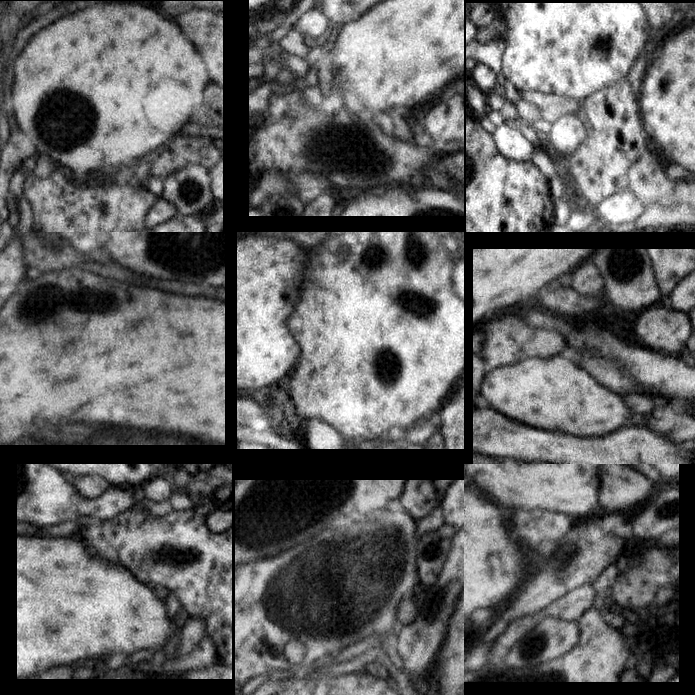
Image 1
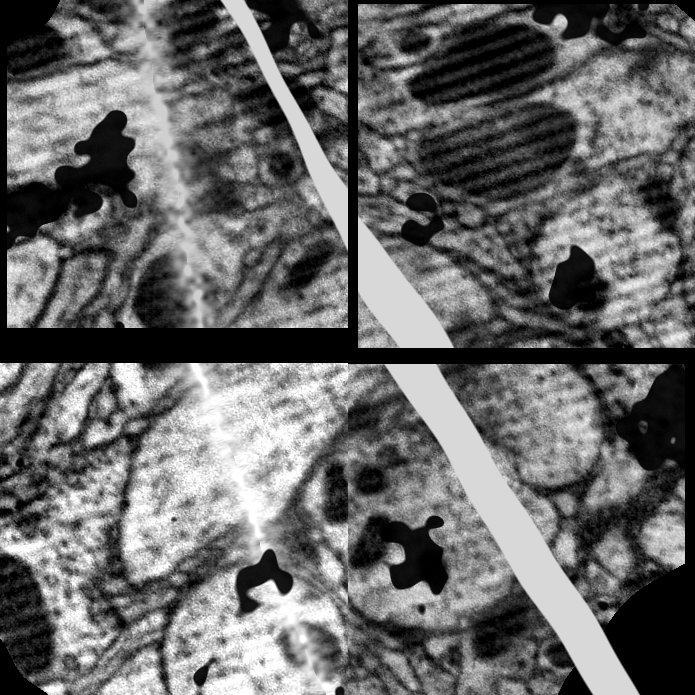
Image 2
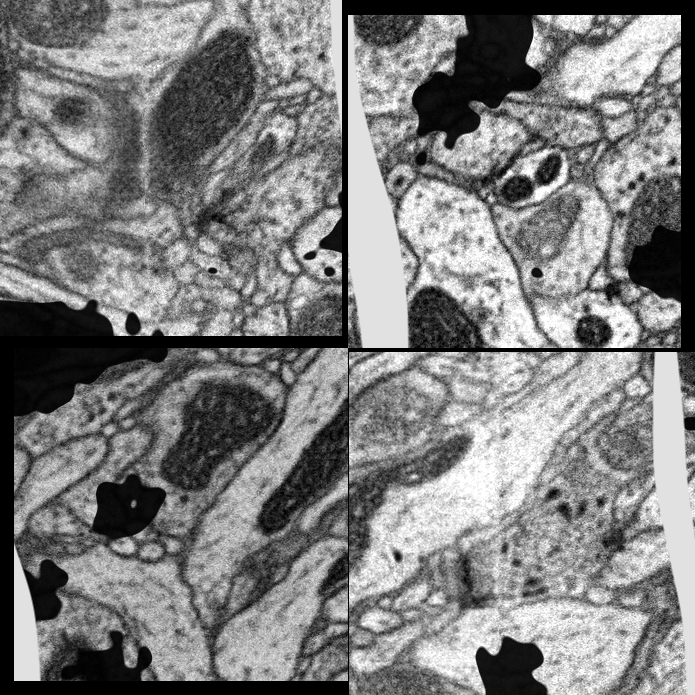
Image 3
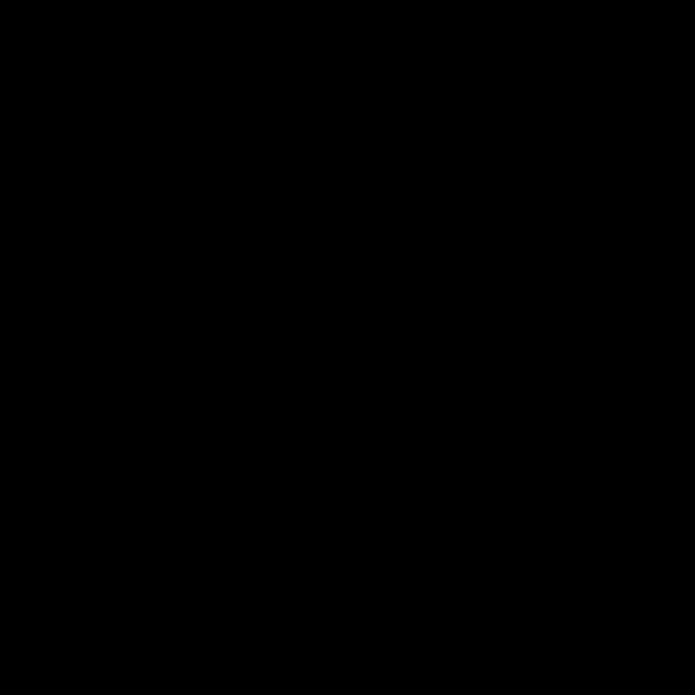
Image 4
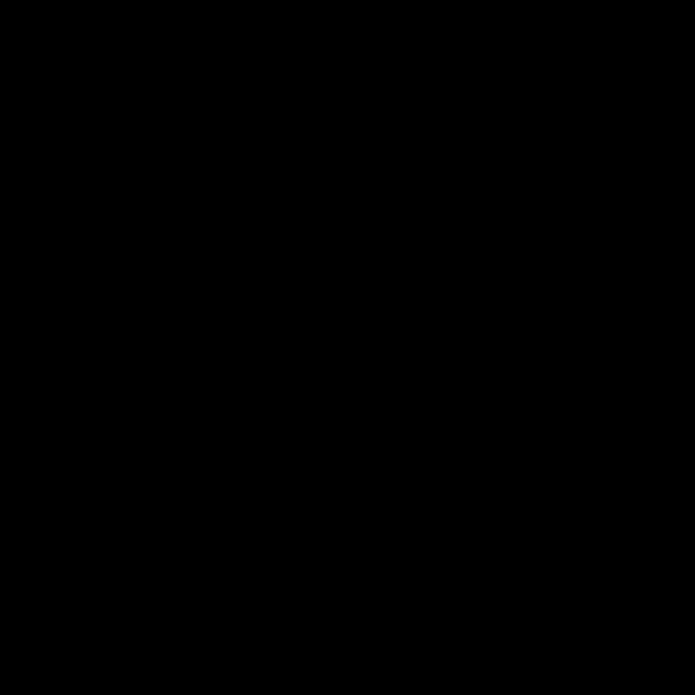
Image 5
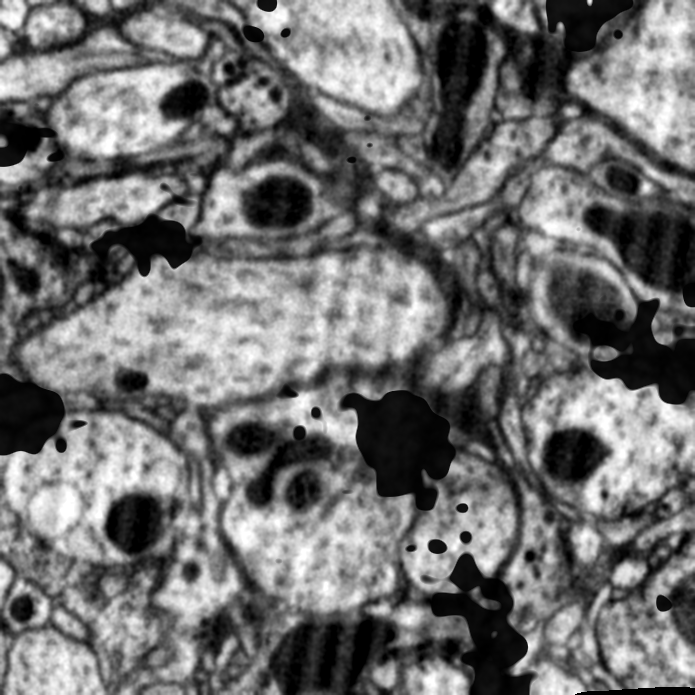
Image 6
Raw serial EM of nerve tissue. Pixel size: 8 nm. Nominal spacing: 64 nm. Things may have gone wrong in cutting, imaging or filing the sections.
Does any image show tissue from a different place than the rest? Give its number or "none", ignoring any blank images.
3

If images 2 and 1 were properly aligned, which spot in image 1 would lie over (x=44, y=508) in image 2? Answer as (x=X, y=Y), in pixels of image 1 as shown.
(x=197, y=522)

